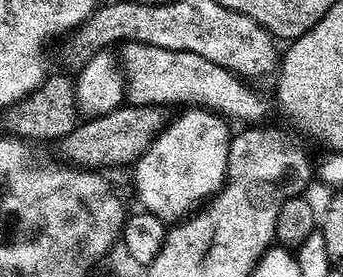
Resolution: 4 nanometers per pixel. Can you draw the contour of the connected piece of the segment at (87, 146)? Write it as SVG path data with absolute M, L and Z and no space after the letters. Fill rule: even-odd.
M122 104L118 109L99 118L79 121L73 132L61 139L62 154L65 161L74 168L87 171L105 171L105 166L126 166L138 161L142 153L154 143L162 127L167 125L168 117L161 105L132 106Z

